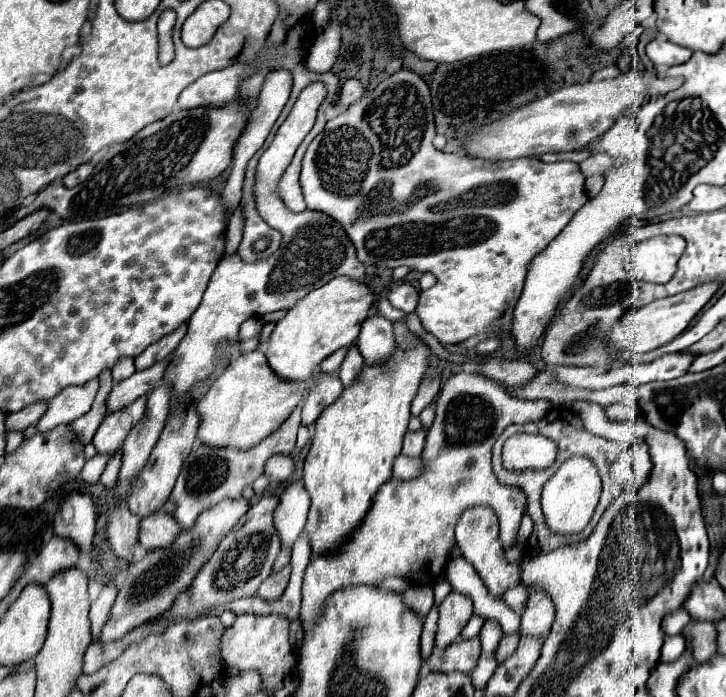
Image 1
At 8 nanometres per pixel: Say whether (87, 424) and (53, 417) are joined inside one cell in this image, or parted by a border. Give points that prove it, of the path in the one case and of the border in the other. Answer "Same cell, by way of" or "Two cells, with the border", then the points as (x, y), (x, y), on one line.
Two cells, with the border (70, 426), (76, 419), (90, 411), (99, 387)

